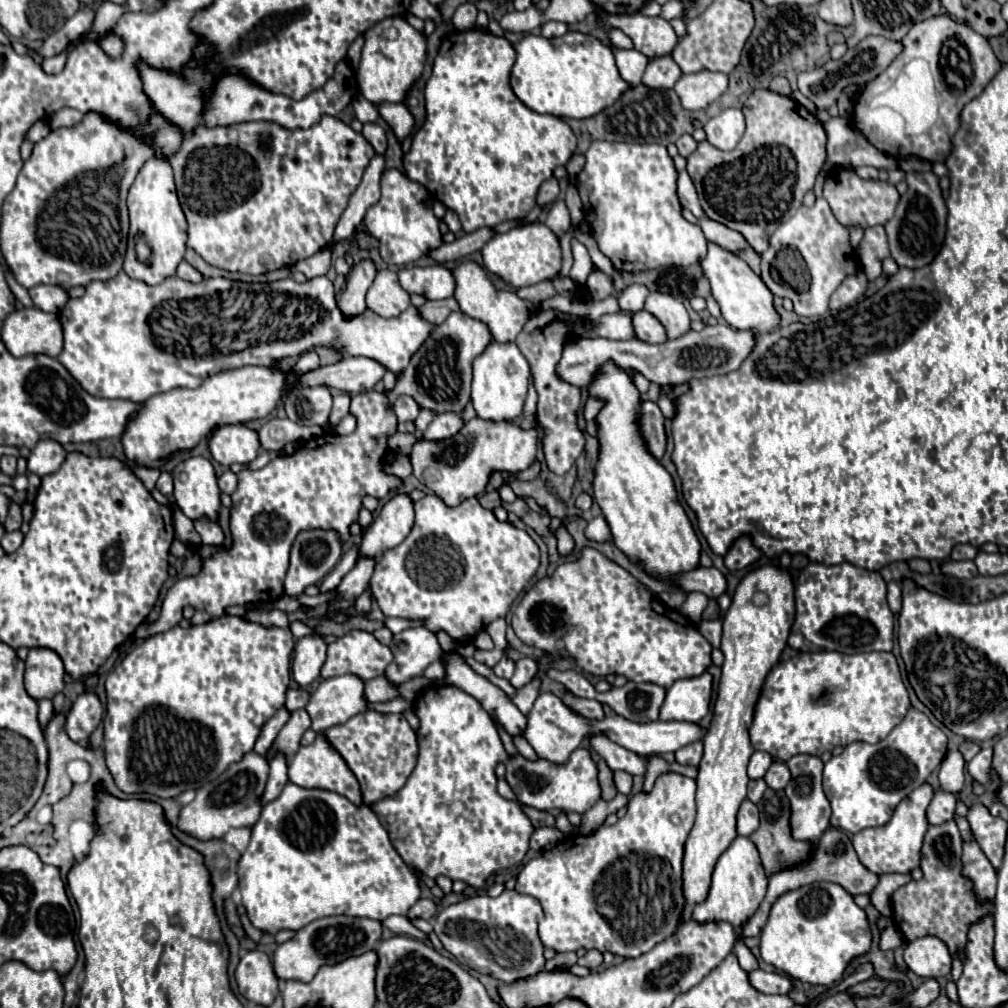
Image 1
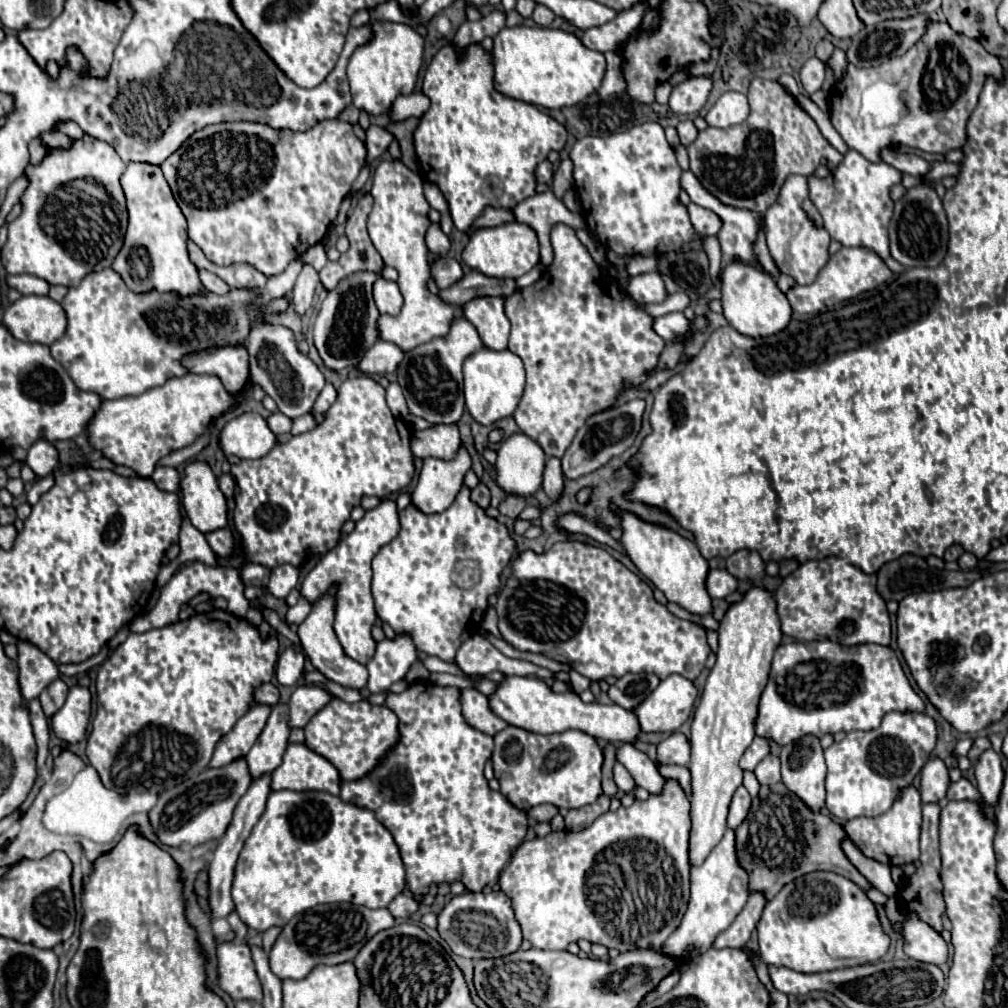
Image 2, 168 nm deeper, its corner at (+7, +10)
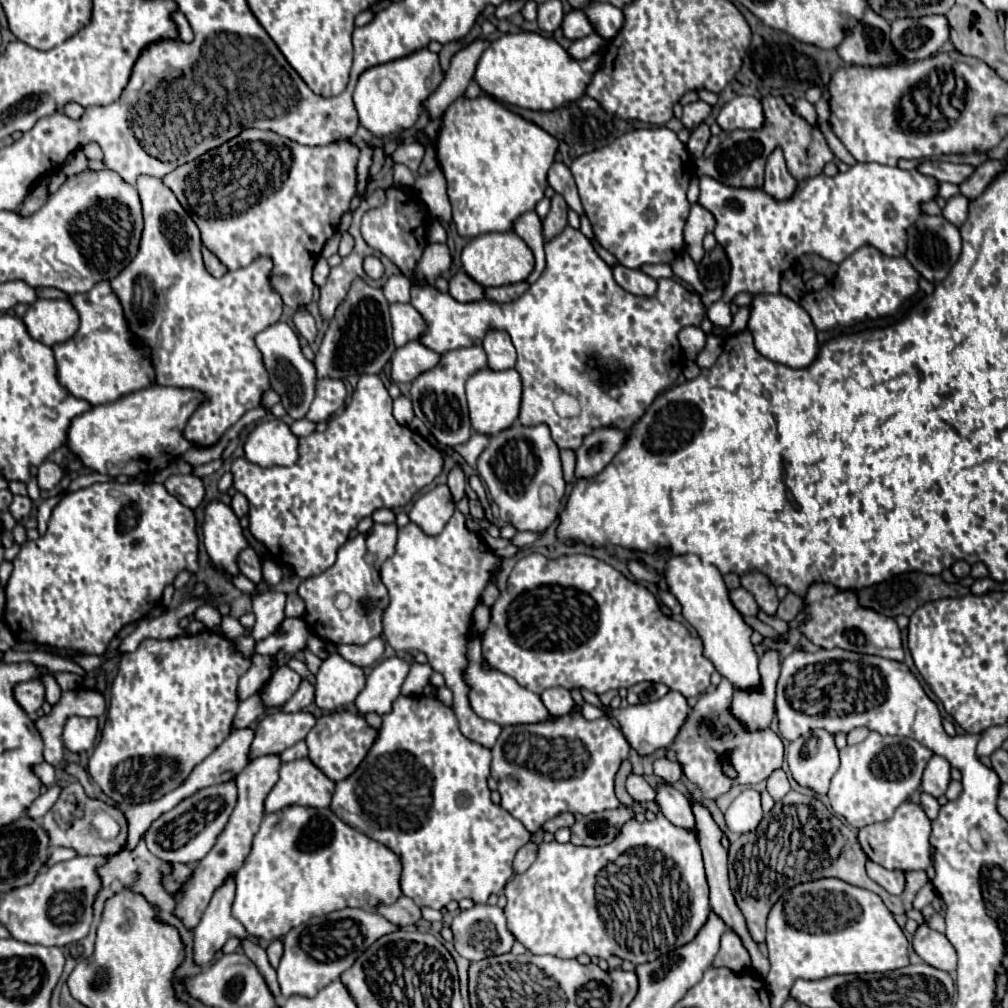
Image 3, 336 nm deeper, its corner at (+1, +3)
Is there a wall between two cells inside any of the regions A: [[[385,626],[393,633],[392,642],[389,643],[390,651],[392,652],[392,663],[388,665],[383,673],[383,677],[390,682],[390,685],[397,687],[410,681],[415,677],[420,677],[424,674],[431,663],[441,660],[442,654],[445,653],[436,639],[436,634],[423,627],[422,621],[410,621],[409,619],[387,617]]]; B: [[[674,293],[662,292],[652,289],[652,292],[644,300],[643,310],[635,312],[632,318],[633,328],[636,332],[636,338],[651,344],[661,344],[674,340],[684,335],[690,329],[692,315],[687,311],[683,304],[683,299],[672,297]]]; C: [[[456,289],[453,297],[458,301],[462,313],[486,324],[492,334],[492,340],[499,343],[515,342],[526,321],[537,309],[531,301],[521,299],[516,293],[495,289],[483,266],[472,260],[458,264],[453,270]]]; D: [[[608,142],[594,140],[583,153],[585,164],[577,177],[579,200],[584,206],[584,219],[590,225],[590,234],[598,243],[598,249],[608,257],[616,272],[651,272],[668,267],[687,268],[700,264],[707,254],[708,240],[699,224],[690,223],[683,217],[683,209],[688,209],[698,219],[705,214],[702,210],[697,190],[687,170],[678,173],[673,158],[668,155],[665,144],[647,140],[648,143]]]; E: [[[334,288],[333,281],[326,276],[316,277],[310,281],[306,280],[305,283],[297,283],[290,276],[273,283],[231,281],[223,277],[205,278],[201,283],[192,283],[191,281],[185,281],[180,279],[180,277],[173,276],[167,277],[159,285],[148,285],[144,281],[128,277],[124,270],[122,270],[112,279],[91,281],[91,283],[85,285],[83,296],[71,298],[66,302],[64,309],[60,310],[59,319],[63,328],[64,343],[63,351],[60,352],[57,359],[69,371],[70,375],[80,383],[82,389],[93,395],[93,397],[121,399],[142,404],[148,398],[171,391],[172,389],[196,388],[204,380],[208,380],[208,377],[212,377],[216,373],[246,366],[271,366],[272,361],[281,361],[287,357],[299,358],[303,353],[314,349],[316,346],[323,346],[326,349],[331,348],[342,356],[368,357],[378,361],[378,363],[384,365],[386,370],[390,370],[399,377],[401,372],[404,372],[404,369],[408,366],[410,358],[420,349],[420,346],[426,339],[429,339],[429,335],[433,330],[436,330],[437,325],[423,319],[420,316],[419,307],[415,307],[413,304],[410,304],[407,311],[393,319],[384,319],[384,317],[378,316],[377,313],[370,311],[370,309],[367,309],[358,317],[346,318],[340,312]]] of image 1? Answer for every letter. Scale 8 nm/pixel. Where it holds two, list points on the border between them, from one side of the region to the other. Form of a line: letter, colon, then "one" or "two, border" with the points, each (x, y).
A: two, border (422, 627), (420, 625), (410, 626), (393, 635)
B: two, border (643, 310), (647, 310), (663, 326), (669, 339)
C: one
D: two, border (679, 173), (676, 177), (676, 193), (683, 208)
E: one

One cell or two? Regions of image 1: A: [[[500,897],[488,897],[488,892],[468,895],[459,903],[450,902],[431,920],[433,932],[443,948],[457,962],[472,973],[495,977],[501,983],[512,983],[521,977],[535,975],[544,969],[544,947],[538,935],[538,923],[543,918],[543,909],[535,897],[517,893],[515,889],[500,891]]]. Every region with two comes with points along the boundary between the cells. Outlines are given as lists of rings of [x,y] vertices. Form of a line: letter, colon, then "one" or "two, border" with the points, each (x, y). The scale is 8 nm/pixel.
A: one

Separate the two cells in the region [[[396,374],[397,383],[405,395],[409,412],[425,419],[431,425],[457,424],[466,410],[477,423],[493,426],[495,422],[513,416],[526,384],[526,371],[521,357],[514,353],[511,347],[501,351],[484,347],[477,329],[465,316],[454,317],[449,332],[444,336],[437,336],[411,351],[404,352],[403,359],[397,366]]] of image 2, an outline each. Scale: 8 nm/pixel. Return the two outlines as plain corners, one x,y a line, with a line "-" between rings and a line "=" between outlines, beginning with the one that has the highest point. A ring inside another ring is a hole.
458,316
453,318
449,332
444,336
437,336
411,351
404,352
403,359
397,366
396,376
409,412
425,419
431,425
457,424
466,410
463,363
481,347
484,347
483,341
477,329
465,316
=
481,347
465,359
462,373
466,411
474,421
484,426
493,426
495,422
513,416
525,390
526,371
521,357
511,347
501,351

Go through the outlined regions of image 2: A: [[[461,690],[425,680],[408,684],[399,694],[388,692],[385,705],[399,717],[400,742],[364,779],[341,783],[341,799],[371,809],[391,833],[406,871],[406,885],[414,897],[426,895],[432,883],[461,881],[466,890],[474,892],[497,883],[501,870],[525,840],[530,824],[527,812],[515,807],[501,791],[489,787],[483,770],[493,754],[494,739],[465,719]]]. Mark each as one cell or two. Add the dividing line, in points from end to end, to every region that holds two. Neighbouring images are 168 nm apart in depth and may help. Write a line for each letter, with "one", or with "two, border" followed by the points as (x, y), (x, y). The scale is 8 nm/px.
A: one

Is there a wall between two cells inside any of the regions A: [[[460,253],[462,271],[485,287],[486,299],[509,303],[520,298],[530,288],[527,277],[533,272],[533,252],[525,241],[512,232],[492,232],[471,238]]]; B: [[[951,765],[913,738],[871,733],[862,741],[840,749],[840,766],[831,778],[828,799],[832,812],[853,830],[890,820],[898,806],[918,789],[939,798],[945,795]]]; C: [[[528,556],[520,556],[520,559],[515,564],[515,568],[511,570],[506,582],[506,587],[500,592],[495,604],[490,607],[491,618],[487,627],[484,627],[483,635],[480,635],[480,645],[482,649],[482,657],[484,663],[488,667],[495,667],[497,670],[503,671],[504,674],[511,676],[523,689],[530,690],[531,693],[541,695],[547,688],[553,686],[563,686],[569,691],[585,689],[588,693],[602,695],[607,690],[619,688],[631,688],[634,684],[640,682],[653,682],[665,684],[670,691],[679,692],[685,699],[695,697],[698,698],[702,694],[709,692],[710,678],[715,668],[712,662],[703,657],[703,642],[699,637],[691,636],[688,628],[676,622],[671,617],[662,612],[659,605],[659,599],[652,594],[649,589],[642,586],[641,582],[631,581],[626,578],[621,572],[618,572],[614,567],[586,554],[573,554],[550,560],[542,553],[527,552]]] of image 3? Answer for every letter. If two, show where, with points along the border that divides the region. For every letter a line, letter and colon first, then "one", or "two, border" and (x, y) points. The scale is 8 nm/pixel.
A: two, border (525, 281), (521, 280), (505, 285), (489, 286), (485, 289)
B: two, border (933, 754), (926, 762), (922, 772), (920, 788)
C: one

